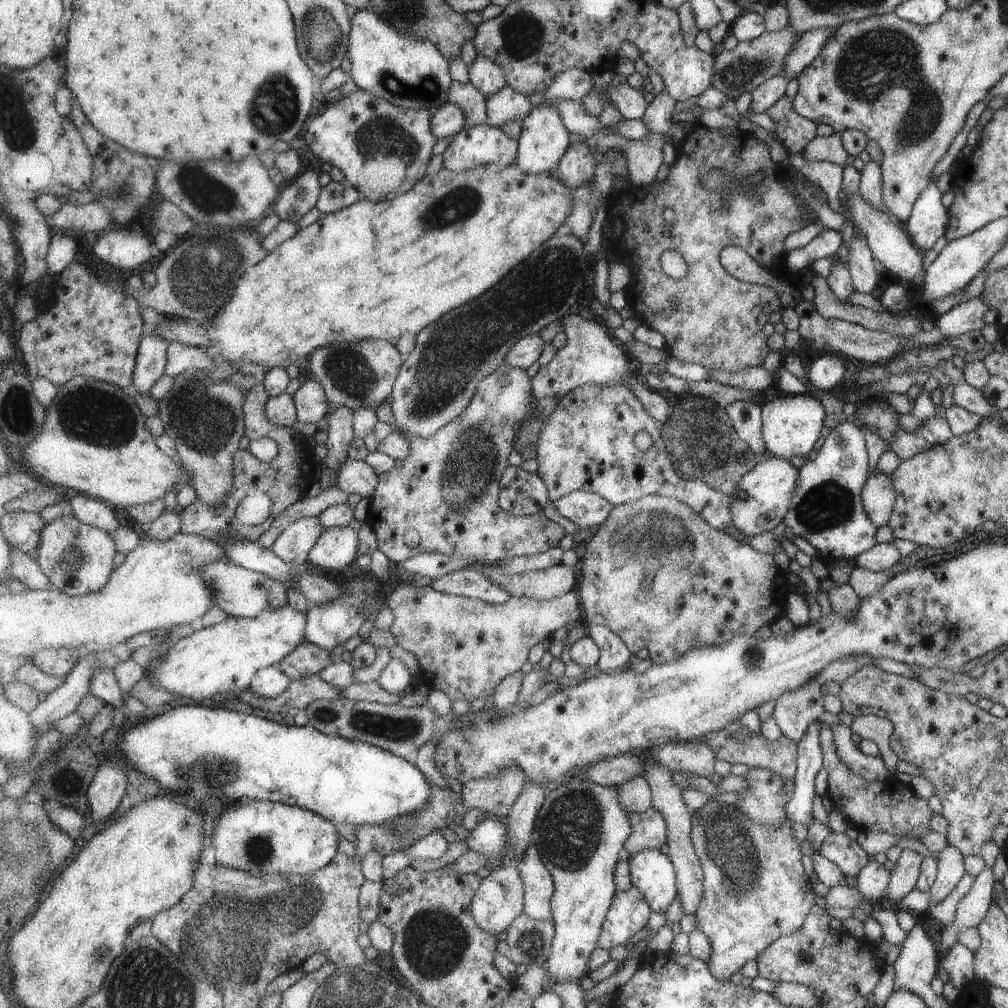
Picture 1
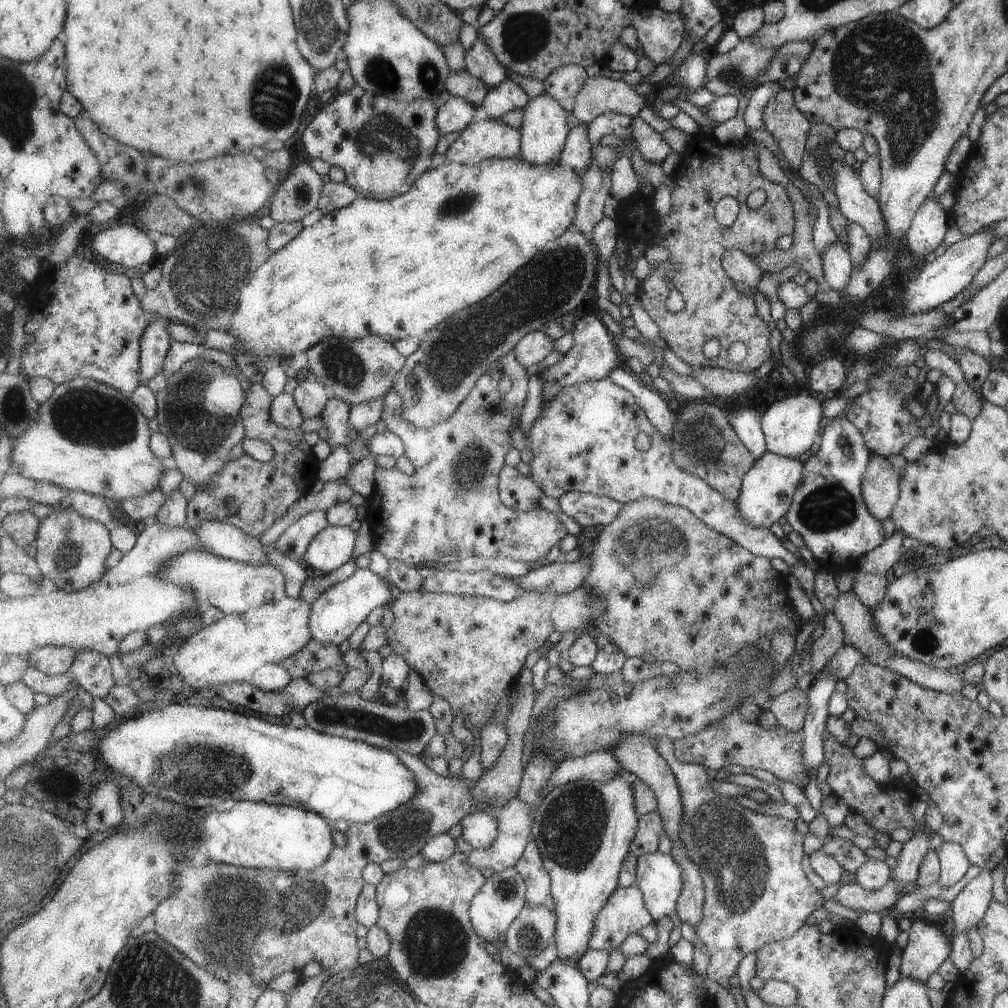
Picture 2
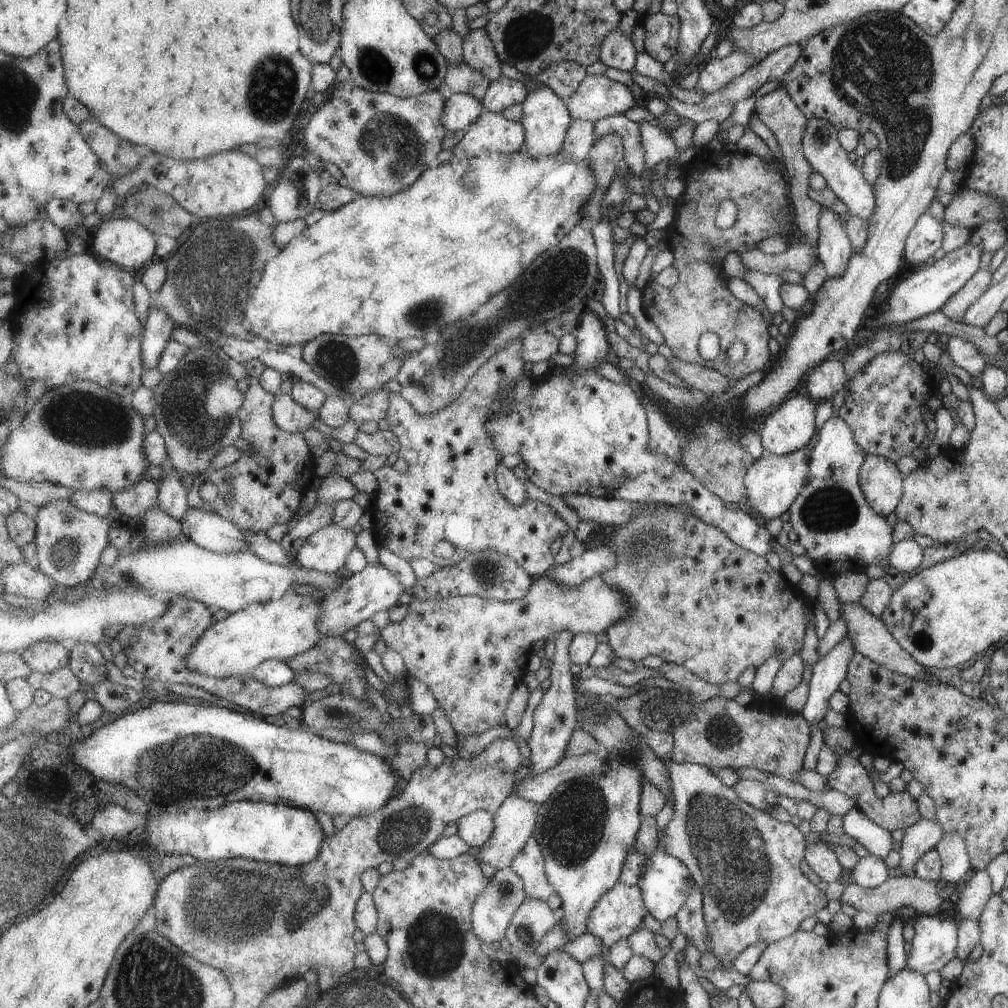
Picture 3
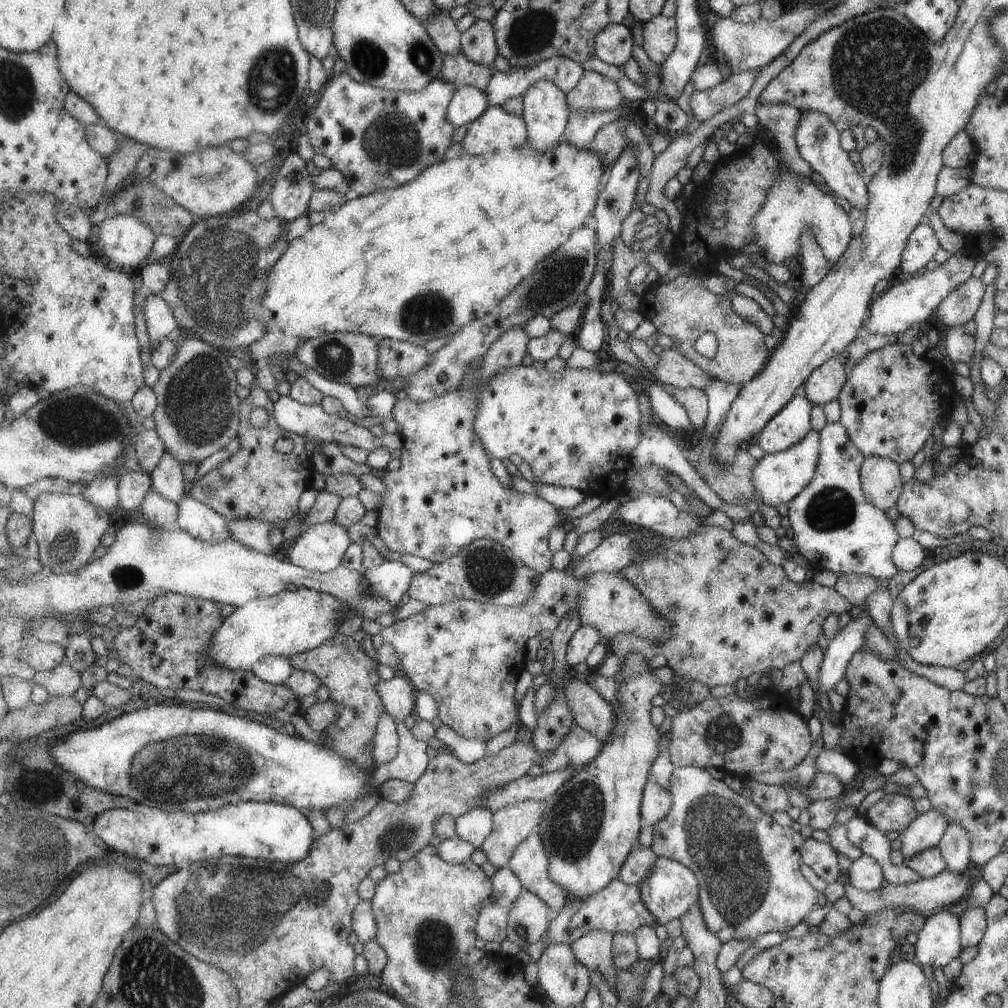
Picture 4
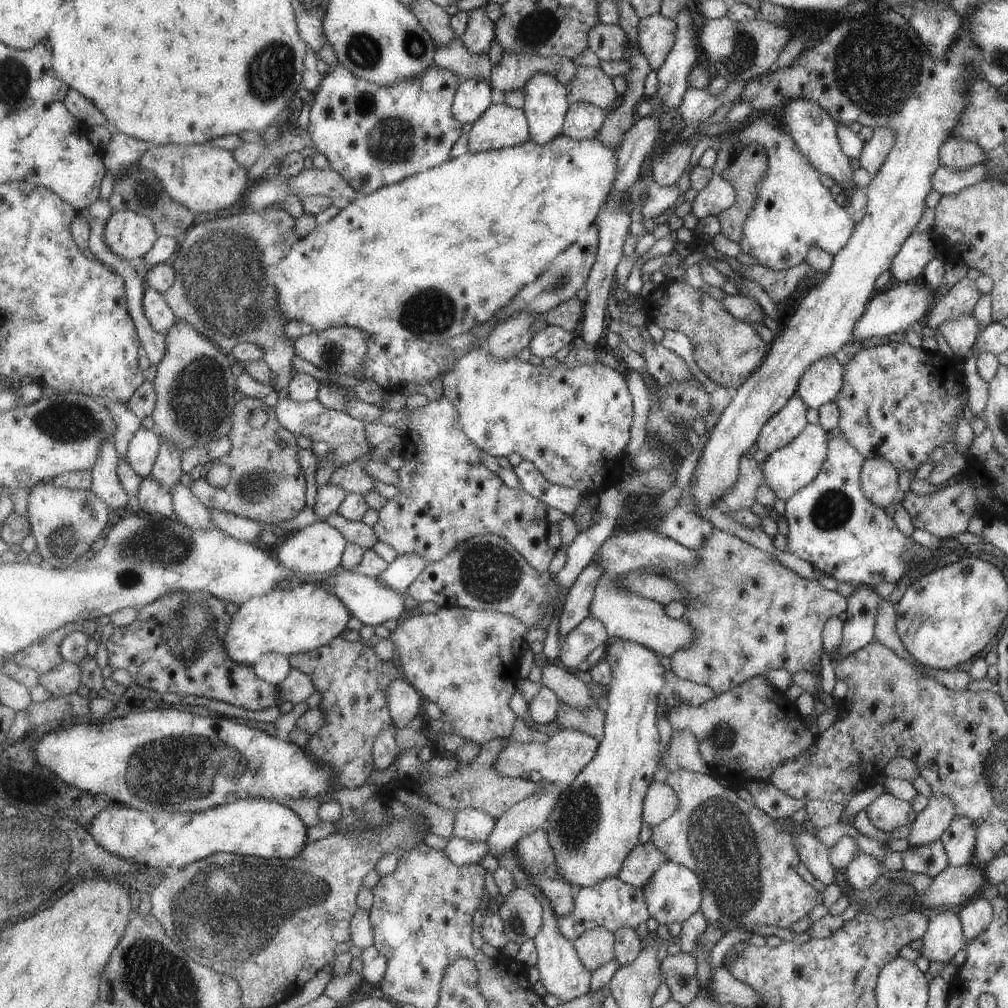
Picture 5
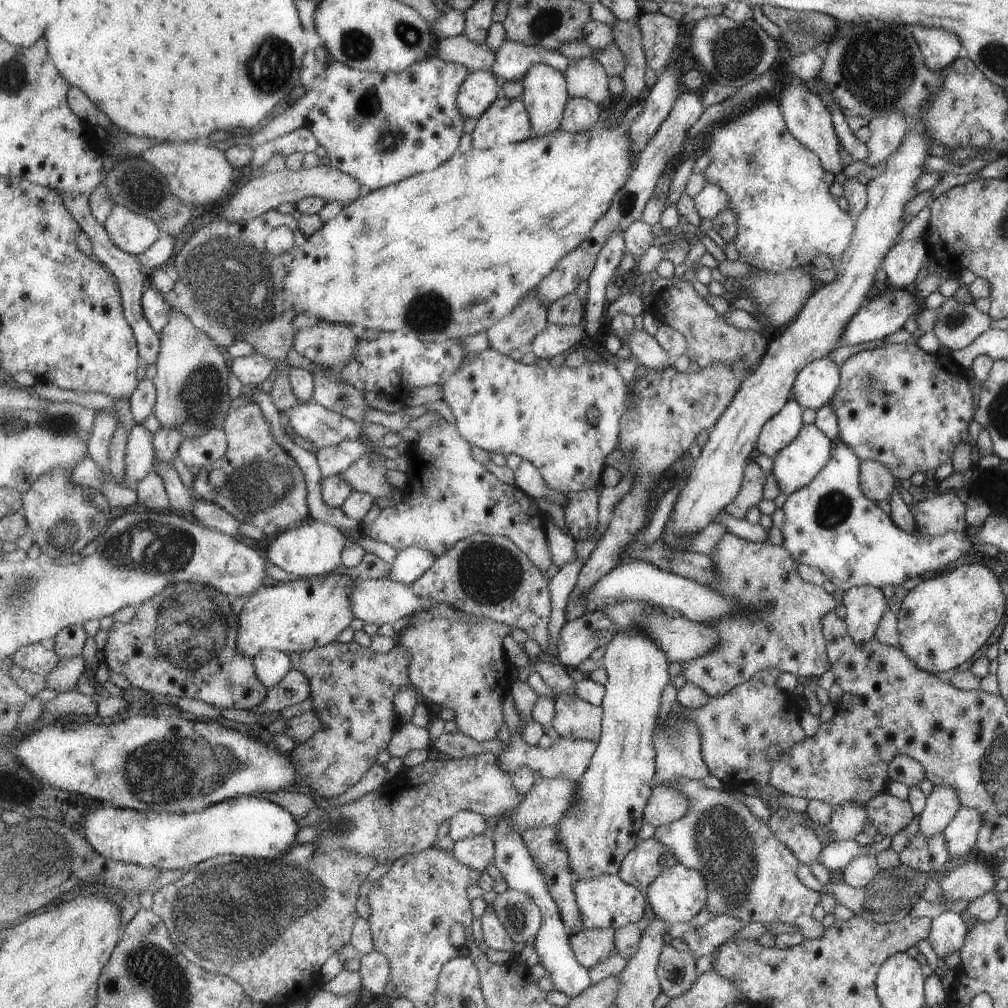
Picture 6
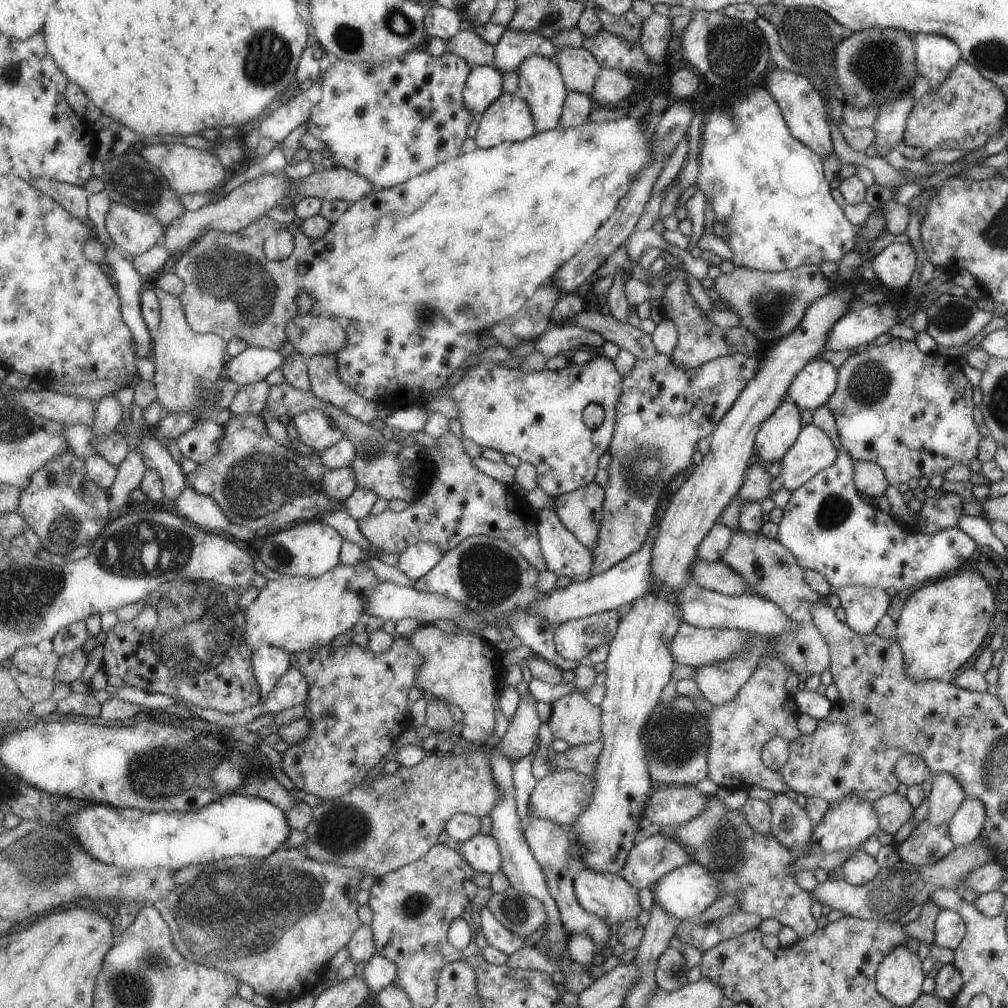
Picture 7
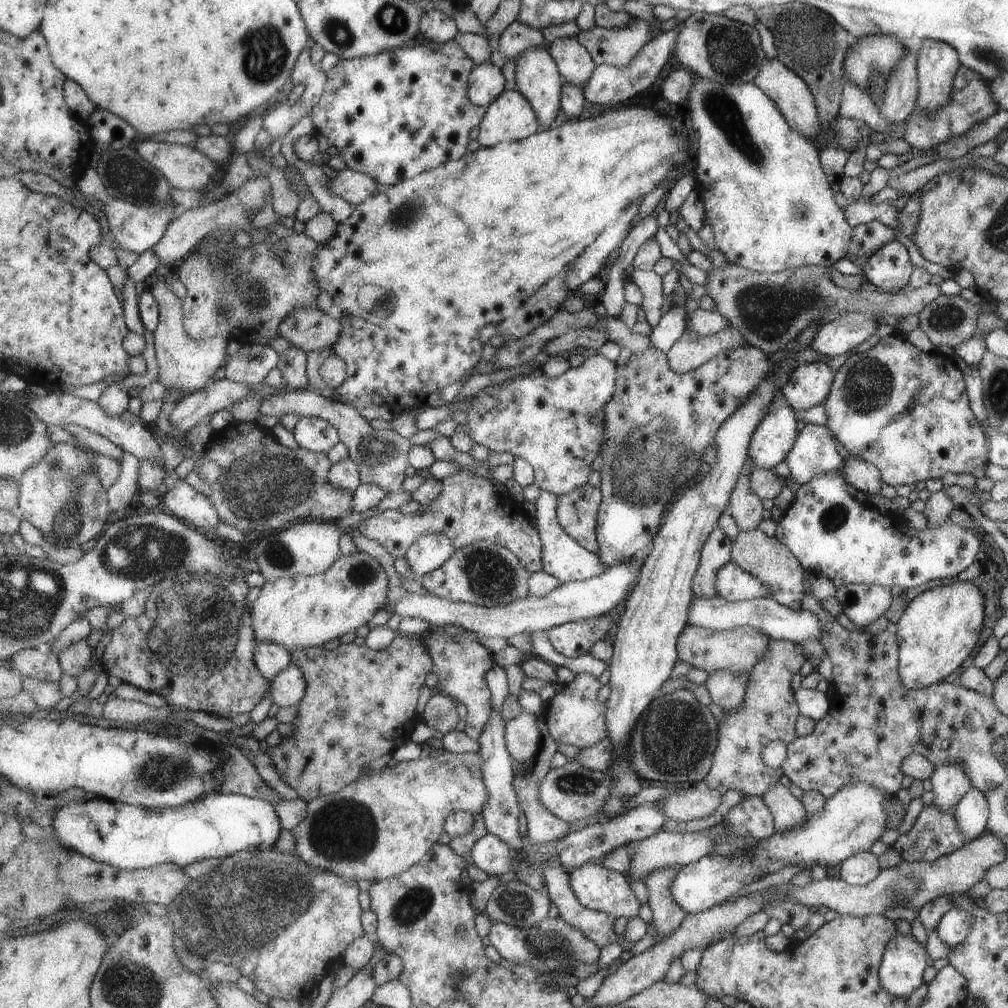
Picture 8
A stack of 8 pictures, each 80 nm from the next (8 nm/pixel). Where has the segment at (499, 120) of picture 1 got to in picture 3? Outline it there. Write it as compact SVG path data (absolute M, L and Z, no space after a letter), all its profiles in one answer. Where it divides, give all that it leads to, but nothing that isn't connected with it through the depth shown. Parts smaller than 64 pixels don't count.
M502 75L493 80L488 88L485 99L482 100L485 111L502 113L513 104L524 104L530 90L527 80L513 80Z

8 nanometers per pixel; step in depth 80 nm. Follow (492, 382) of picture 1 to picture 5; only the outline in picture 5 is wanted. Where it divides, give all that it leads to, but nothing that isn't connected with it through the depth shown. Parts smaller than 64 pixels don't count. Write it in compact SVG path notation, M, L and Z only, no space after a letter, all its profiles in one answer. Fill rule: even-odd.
M521 311L499 321L487 340L487 346L496 359L514 359L523 348L529 348L535 336L531 326L537 318L541 319L541 314ZM445 395L423 407L412 408L407 419L403 466L398 471L400 483L395 485L398 494L379 511L379 519L373 526L377 540L386 542L397 552L417 553L429 563L445 558L459 544L477 535L493 533L502 536L529 561L533 568L545 572L556 555L548 541L550 522L547 520L549 505L535 498L526 490L511 489L497 473L482 461L482 448L471 440L462 429L457 404Z

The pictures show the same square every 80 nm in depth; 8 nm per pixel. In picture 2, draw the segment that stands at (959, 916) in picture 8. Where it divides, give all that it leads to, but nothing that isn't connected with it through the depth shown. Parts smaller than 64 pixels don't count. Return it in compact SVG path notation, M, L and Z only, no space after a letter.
M915 920L900 952L899 976L926 984L928 977L949 957L951 940L943 935L939 928Z

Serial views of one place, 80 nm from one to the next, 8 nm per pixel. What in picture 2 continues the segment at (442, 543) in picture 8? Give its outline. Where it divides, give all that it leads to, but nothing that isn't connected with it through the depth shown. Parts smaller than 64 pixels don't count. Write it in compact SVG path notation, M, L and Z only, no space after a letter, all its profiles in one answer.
M371 568L357 569L349 578L325 591L312 604L310 628L313 639L325 645L343 644L365 623L375 608L390 607L393 602L393 590L389 583L387 578L375 574Z

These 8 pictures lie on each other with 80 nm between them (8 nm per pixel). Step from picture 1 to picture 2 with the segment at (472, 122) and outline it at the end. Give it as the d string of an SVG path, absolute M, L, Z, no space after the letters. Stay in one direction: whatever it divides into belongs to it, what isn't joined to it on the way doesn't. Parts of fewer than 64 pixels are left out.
M468 70L452 72L447 80L448 93L456 97L465 98L482 113L482 105L488 94L488 85L481 78L472 76Z

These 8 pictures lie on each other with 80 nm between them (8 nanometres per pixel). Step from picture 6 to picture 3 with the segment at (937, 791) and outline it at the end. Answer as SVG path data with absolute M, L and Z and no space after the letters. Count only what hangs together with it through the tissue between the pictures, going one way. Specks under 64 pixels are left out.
M920 819L918 823L911 824L911 827L904 830L901 840L900 856L896 870L900 876L913 875L915 862L928 852L934 849L935 844L942 838L941 828L936 820Z

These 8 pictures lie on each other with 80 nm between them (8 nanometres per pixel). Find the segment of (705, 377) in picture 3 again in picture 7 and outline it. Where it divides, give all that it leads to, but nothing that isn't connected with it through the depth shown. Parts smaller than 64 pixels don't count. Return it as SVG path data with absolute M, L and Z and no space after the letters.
M585 308L574 316L569 324L602 334L605 340L613 342L621 349L626 349L636 359L650 359L659 353L650 334L646 334L639 327L622 323L611 312L601 314L600 311L593 312Z

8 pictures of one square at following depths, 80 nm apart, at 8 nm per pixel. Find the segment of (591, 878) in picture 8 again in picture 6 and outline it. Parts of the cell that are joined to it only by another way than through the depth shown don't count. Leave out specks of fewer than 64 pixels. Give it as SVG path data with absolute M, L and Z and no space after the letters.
M619 874L579 878L575 882L574 889L579 908L584 916L582 930L583 928L617 930L626 924L639 922L645 916L645 906L647 906L645 900L648 900L646 891L624 881Z

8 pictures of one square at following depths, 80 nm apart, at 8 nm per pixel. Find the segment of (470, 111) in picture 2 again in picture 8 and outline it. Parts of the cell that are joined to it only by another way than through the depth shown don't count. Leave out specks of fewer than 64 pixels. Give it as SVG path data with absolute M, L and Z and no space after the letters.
M490 61L476 65L470 74L469 98L480 107L488 107L505 92L505 74Z

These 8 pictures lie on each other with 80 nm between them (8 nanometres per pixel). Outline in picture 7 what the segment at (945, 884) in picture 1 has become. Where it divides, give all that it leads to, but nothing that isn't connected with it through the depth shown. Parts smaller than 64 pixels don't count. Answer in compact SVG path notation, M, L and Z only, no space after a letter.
M964 797L959 808L947 822L954 846L965 846L980 836L984 821L983 803L973 797Z

